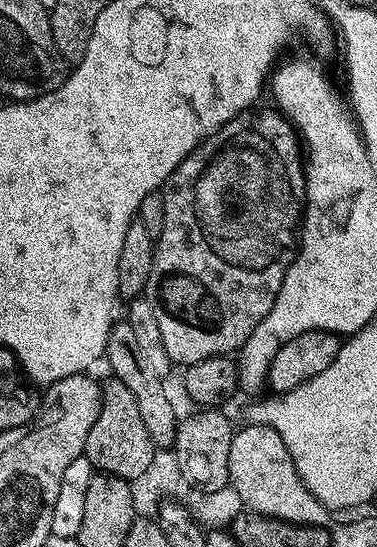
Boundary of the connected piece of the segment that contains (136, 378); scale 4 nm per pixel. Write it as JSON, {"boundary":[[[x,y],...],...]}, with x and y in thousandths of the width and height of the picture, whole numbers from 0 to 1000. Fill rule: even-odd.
{"boundary":[[[316,587],[297,598],[294,614],[284,625],[279,664],[294,669],[292,684],[329,700],[342,711],[342,718],[353,718],[353,726],[363,726],[363,748],[374,753],[374,770],[385,770],[385,784],[395,784],[395,799],[408,806],[414,819],[451,819],[464,806],[469,779],[464,744],[454,739],[440,711],[432,709],[435,695],[416,691],[398,678],[371,649],[369,627],[345,590]]]}

